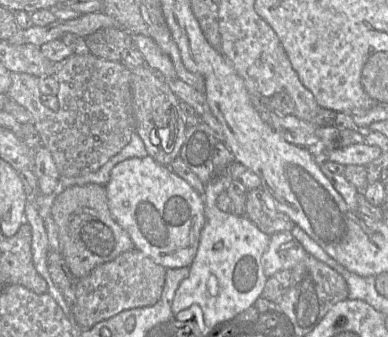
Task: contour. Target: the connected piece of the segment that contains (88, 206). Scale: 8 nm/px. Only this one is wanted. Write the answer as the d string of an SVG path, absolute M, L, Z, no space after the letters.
M89 183L68 187L54 200L51 215L58 226L60 253L76 278L135 248L129 234L110 213L105 186Z

